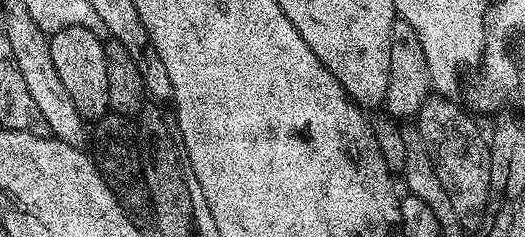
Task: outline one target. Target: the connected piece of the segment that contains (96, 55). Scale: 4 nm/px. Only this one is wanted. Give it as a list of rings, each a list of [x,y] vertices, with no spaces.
[[[70,26],[66,30],[51,33],[48,45],[50,58],[54,58],[54,70],[58,70],[58,78],[62,78],[62,86],[66,86],[66,94],[70,94],[78,114],[88,122],[95,122],[101,116],[109,115],[106,86],[108,62],[104,57],[105,45],[101,37],[90,34],[90,30],[82,26]]]

